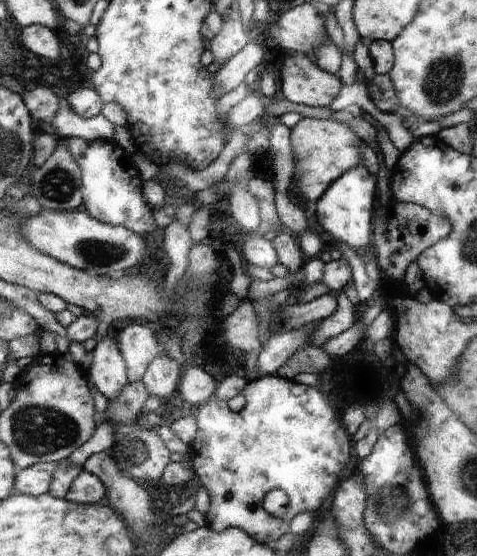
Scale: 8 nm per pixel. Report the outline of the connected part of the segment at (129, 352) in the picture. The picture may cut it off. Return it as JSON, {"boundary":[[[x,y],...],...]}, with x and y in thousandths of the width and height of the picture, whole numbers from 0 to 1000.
{"boundary":[[[277,581],[241,606],[264,651],[270,689],[296,685],[321,644],[346,635],[333,604],[296,583]]]}

